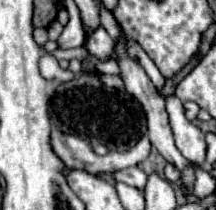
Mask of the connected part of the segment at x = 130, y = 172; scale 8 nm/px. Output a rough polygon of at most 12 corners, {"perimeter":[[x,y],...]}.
{"perimeter":[[140,167],[112,171],[114,181],[142,189],[146,173]]}

